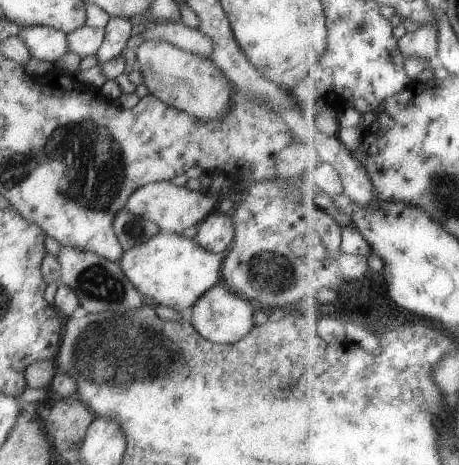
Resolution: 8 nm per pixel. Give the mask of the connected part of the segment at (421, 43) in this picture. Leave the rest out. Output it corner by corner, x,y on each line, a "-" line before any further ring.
436,22
423,24
417,31
407,32
401,38
401,48
406,56
439,61
440,28

